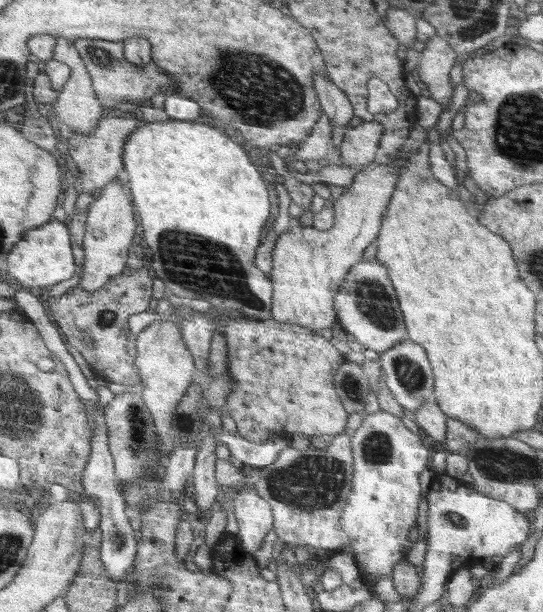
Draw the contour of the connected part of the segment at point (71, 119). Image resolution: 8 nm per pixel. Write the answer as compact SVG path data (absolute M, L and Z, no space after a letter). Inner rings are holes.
M56 36L56 47L53 52L54 60L63 62L71 68L71 75L64 88L57 93L56 101L52 103L54 118L60 124L67 124L72 128L72 132L79 135L87 135L95 129L97 122L102 119L102 105L96 98L96 93L91 81L91 76L74 46L74 41L65 39L63 36Z

